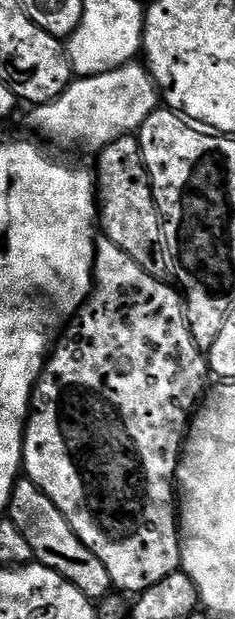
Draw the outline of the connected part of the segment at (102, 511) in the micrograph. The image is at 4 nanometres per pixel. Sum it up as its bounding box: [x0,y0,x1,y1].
[22,237,209,596]

